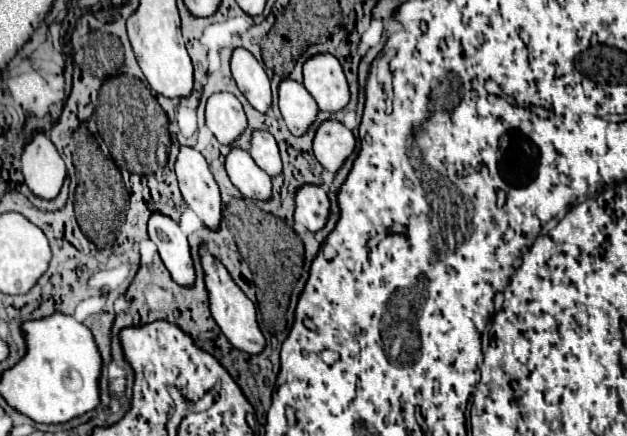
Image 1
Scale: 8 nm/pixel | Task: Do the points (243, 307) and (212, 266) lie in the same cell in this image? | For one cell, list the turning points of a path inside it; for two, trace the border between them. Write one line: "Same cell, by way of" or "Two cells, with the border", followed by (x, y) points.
Same cell, by way of (219, 290)

